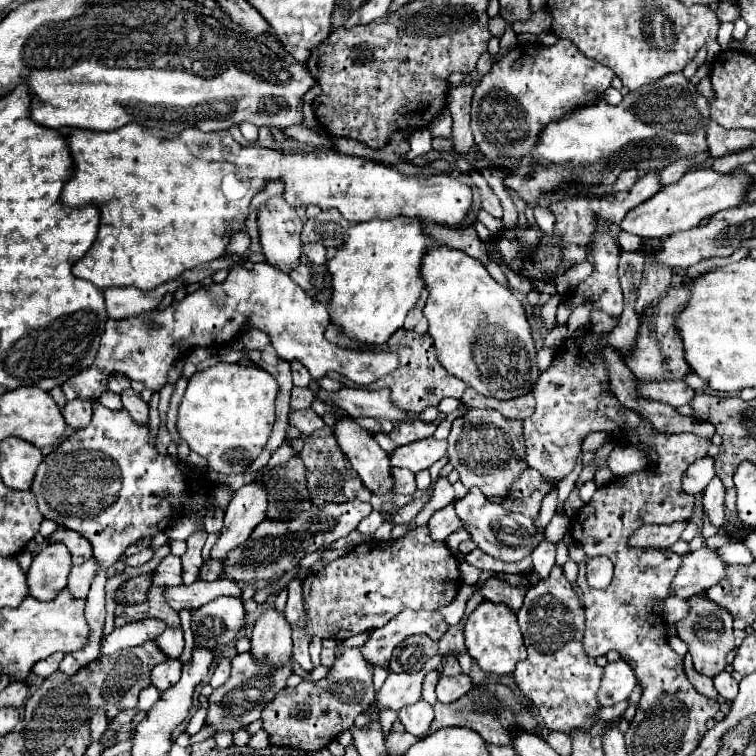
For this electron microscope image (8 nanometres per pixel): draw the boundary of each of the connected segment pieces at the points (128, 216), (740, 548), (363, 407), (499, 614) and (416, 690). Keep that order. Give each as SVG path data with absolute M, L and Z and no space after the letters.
M129 123L115 131L73 131L69 135L69 147L75 159L75 175L65 185L61 201L71 207L81 203L95 203L101 209L99 235L93 247L81 261L73 265L73 275L91 281L99 289L109 287L139 287L155 289L183 271L201 263L209 263L225 255L233 233L245 229L249 217L249 203L267 183L283 183L283 199L293 207L319 205L321 211L339 209L351 223L371 219L391 219L397 215L431 219L437 223L457 225L471 207L471 187L459 179L433 177L415 179L405 177L389 165L339 153L337 149L317 149L309 153L265 149L257 145L239 145L227 131L203 133L197 127L187 127L177 135L159 133L159 129L145 129L137 123Z
M735 543L735 545L723 545L717 549L721 553L721 557L725 557L727 563L753 563L753 553L743 545L743 543Z
M319 389L317 397L321 401L331 401L333 405L341 407L347 415L353 417L377 417L387 419L391 423L407 423L411 421L411 413L397 407L391 397L389 389L379 391L367 391L367 389L341 389L337 393L329 393Z
M481 601L477 609L469 615L465 623L465 647L467 653L475 659L475 663L487 673L513 673L515 665L527 657L523 635L517 623L515 613L507 605L497 605L491 601Z
M431 657L421 671L417 673L389 673L387 681L383 683L381 691L375 697L375 705L379 707L379 713L383 709L393 709L399 711L405 705L413 705L421 699L421 689L423 689L423 679L427 673L437 671L441 665L441 657Z

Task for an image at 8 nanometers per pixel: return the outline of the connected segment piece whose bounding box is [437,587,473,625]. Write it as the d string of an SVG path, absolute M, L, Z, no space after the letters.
M463 587L461 593L457 593L455 597L455 605L447 605L447 607L439 607L437 611L443 613L443 621L447 621L449 625L457 625L459 619L463 617L463 611L465 611L465 603L467 599L473 595L473 587Z

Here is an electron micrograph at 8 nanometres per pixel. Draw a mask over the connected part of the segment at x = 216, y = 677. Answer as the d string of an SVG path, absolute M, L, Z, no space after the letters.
M219 659L217 669L215 669L209 685L211 687L221 687L229 679L229 675L231 675L231 663L229 663L229 659Z

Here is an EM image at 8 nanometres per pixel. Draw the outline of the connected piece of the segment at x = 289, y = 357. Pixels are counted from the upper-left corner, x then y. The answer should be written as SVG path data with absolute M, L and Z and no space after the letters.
M265 261L249 271L243 265L235 265L223 283L205 285L163 311L141 313L141 317L129 317L125 321L109 319L97 361L85 373L65 381L61 389L67 399L97 399L107 389L109 375L123 373L129 379L141 381L147 389L161 391L167 385L169 369L187 349L231 345L247 329L265 331L277 355L285 361L301 361L313 381L321 381L327 371L337 371L357 385L371 385L399 367L397 353L349 349L329 343L323 337L327 329L327 307L311 299L287 273L277 273Z

